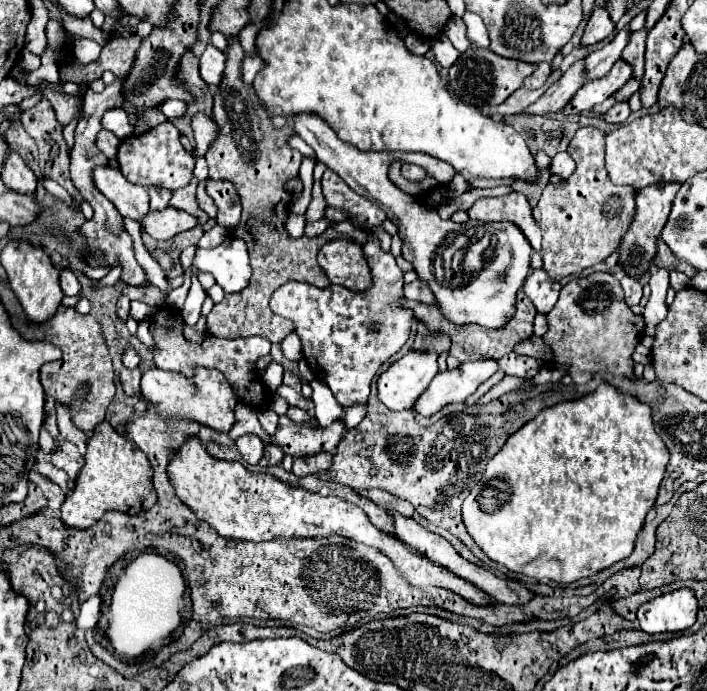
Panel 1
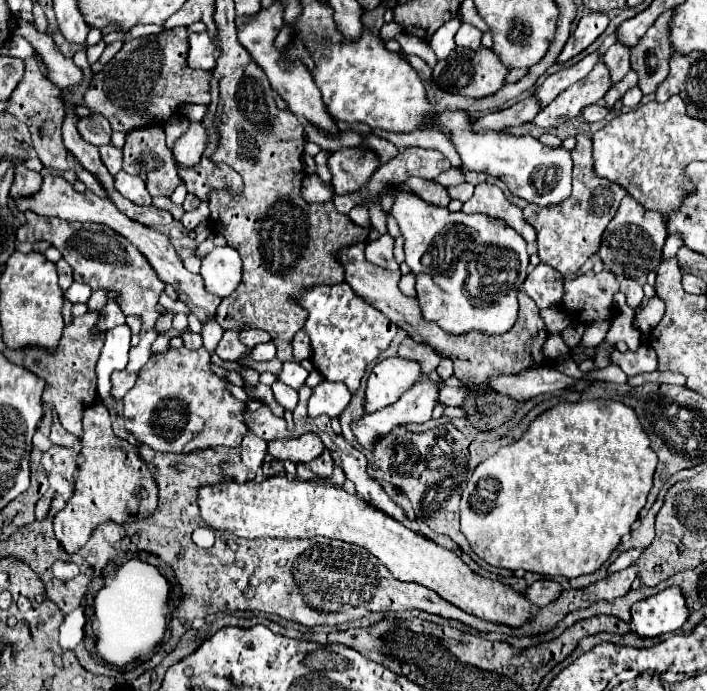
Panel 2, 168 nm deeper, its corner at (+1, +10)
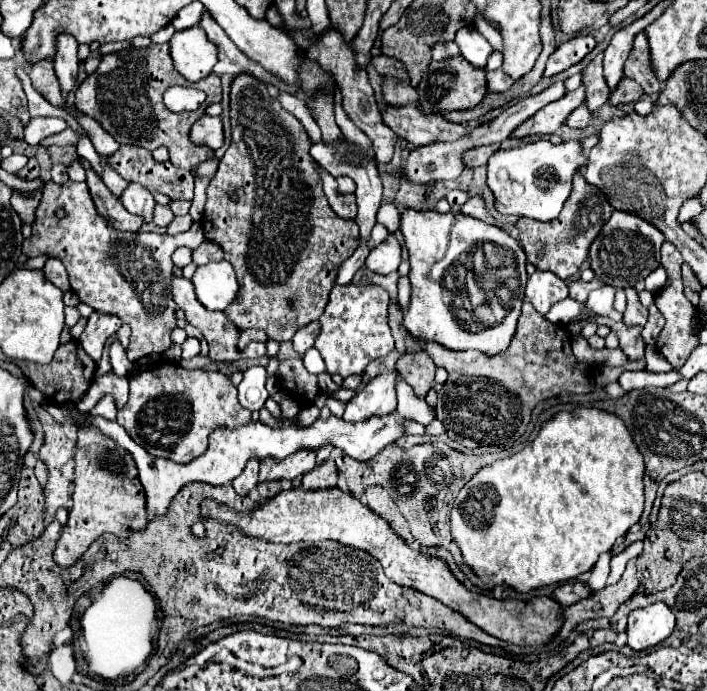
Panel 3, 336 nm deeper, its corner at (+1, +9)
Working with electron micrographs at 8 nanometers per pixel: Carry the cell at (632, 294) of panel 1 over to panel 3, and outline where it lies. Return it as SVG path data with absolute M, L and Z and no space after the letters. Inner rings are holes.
M625 288L625 294L627 294L627 310L623 312L623 322L627 326L645 326L647 308L641 306L637 290L635 288Z

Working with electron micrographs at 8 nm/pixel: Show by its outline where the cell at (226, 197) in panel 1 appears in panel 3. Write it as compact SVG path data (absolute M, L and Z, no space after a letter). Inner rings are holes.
M149 44L147 48L129 46L115 54L105 54L99 68L89 74L75 90L75 106L93 116L119 144L135 144L147 150L167 146L171 162L177 168L195 170L201 162L213 158L207 146L195 146L189 140L191 126L205 114L205 108L221 100L221 82L215 72L199 82L187 82L171 62L169 44ZM169 86L195 86L207 94L207 100L193 112L175 114L163 104L163 94Z

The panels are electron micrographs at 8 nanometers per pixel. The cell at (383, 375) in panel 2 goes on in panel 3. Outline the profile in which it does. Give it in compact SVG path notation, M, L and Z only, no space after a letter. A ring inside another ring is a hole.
M387 370L375 376L361 392L347 402L343 418L347 422L361 422L373 414L391 414L397 408L397 378L395 370Z

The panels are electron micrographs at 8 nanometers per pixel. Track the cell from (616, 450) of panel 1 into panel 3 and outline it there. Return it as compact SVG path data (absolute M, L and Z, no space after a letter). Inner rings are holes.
M597 408L559 412L543 422L531 450L507 456L481 468L457 494L451 510L451 536L463 552L465 562L485 586L509 584L519 592L567 582L591 570L617 538L639 522L643 512L645 462L635 446L633 434L621 418Z

